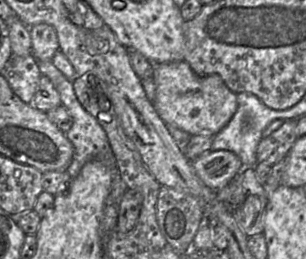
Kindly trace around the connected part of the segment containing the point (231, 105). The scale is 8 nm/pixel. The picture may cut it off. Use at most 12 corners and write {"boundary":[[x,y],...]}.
{"boundary":[[154,64],[152,105],[165,123],[216,135],[237,111],[218,75]]}

